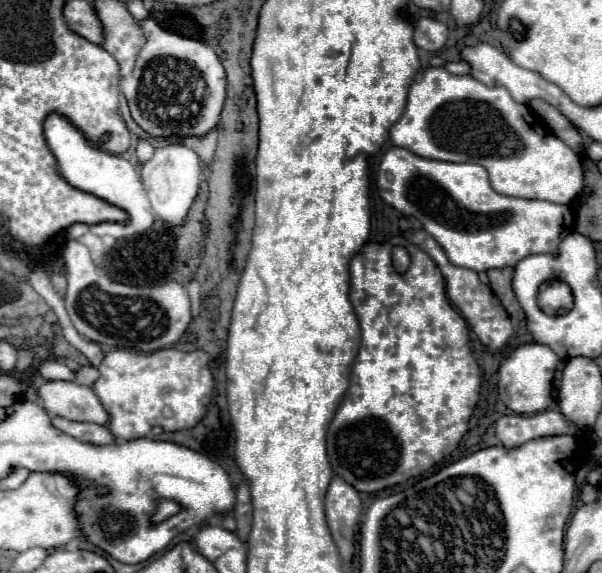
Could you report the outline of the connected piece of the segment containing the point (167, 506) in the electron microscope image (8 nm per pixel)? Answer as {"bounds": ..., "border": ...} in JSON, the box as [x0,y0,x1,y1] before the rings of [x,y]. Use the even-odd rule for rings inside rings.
{"bounds":[151,501,183,523],"border":[[[159,501],[159,505],[155,507],[155,517],[151,517],[151,521],[161,523],[167,517],[173,517],[175,513],[181,513],[181,511],[183,511],[183,507],[175,501]]]}

